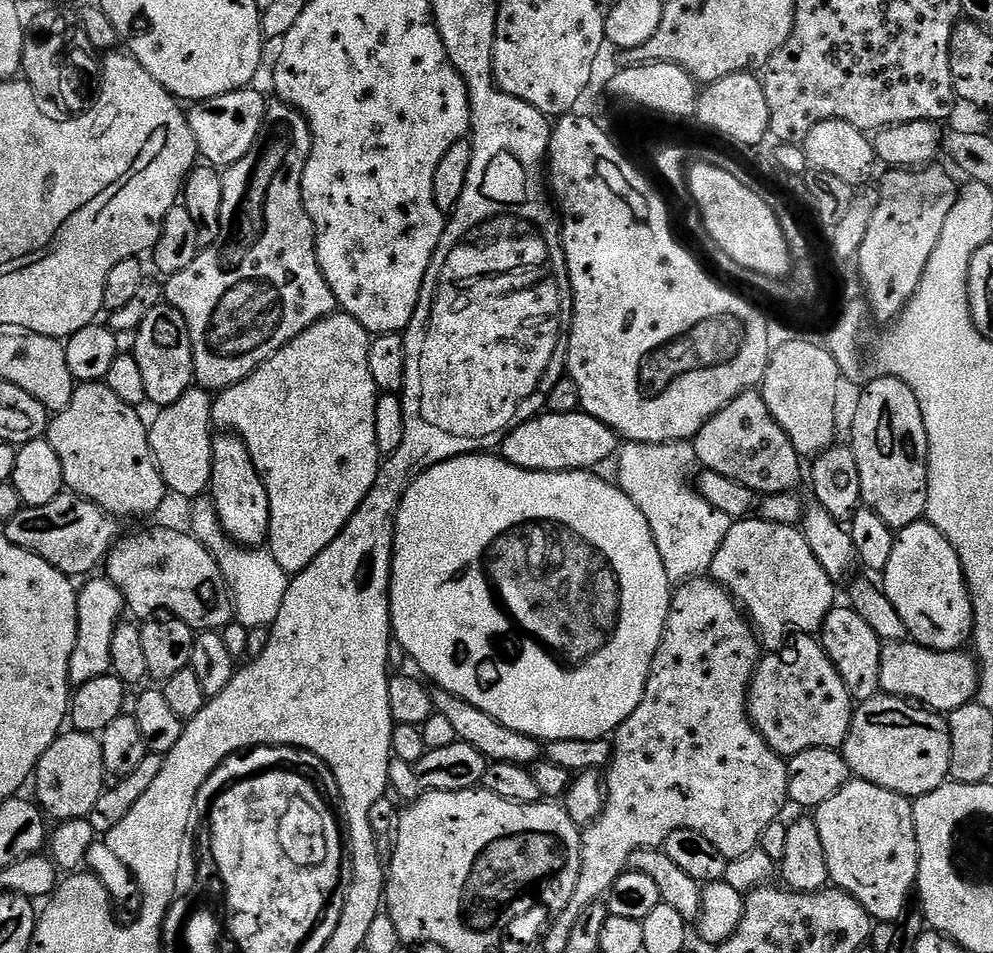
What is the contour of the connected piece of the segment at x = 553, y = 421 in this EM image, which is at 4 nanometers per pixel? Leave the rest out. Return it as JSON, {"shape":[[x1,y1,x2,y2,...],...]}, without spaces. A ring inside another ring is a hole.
{"shape":[[577,410,570,414,554,414,545,411,539,416,532,417,517,423,516,427,504,437,502,445,503,459,509,460,514,466,524,468,527,472,583,472,585,470,599,469,599,464,604,464,608,459,615,457,618,452,618,437,616,431,586,414]]}

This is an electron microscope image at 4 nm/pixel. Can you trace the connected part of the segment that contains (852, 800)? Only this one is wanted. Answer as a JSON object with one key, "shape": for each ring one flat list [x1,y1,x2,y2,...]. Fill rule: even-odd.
{"shape":[[855,778,849,779,848,785,842,790,838,790,838,794,834,794,834,798,830,798,826,802,822,802,820,808,815,809,814,819,818,826,818,835,822,838,822,850,826,850,826,866,828,867,828,879,841,892,847,892,853,896,873,921,883,922,885,920,897,920,899,916,904,915,909,907,908,895,913,895,916,888,916,875,918,874,918,838,916,837,916,827,914,826,914,814,912,813,913,801,907,796,899,796,896,792,886,790,882,786,874,786,865,780]]}

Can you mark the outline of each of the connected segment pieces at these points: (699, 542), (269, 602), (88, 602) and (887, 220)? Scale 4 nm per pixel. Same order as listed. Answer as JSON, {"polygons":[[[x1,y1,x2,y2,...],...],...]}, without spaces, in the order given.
{"polygons":[[[679,440,678,442,670,442,669,444,634,444,631,442,625,443,623,447,619,449,618,452,618,461,620,460,620,480,618,479,618,487,621,488,626,495,628,495,631,500,634,502,634,506,638,506,638,510,642,510,642,514,646,514,646,522,650,522,650,530,654,534,654,542,658,546,658,554,662,554,662,566,666,566,666,574,668,575,669,581,673,585,679,586,681,584,686,584,690,580,695,580,697,578,703,577,705,573,709,571,712,567,712,563,714,562,714,554,718,554,718,546,722,546,722,542,726,538,726,534,728,533,729,530,732,529,734,521,730,519,729,516,726,514,722,514,722,510,714,510,714,506,710,506,710,502,706,502,706,498,702,498,699,494,699,492,695,491,693,488,693,485,690,483,690,476,688,480,688,467,691,466,691,464,695,465,697,463,697,458,696,458,696,452,695,450,692,449,691,443,687,440]],[[200,498,192,508,192,525,190,531,202,546,206,546,218,562,222,574,228,583,228,591,232,593,232,606,235,619,244,628,254,626,270,626,274,618,278,618,278,610,282,610,282,598,286,598,289,573,274,562,272,553,259,548,243,548,235,544,222,530,220,519,211,499]],[[107,578,89,579,85,588,79,589,76,597,78,606,78,638,74,642,74,654,70,654,69,681,79,686,91,682,93,678,102,678,112,670,110,658,110,641,114,638,114,630,121,623,126,612,126,601,123,594]],[[936,167,888,170,884,181,878,184,878,210,874,210,870,230,866,230,866,238,854,257,854,264,860,267,859,283,866,308,872,311,876,320,895,321,914,298,922,282,926,262,930,262,930,254,934,254,934,246,938,246,946,214,954,210,958,184,952,181,946,169]]]}

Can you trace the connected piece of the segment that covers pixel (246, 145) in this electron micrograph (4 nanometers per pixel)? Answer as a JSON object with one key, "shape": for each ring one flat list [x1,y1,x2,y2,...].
{"shape":[[256,86,239,88,218,98,202,100,191,105,187,113,190,130,194,130,196,150,209,165,217,170,227,170,236,164,254,146,258,130,262,130,269,101,264,100]]}

